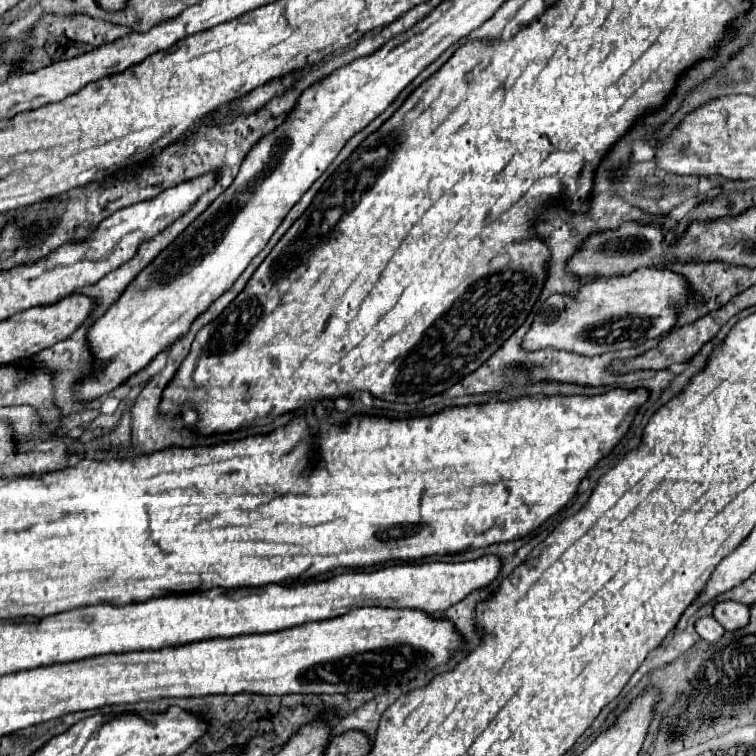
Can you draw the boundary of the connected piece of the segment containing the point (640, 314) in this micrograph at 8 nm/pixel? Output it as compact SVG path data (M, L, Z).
M639 268L627 276L597 278L583 284L577 298L563 294L549 296L543 304L543 316L535 316L523 344L527 350L553 346L583 356L599 356L605 352L639 346L651 338L665 336L677 320L673 302L685 302L687 298L687 282L669 270Z

